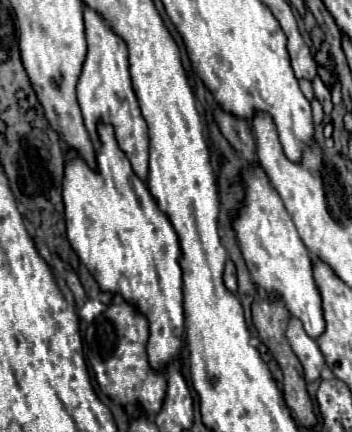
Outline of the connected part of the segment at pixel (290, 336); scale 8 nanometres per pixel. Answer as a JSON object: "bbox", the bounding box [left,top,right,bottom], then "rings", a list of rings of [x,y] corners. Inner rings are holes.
{"bbox":[287,316,325,384],"rings":[[[291,316],[287,320],[287,340],[295,352],[295,356],[299,358],[303,372],[305,372],[305,382],[311,384],[313,380],[319,378],[321,368],[325,366],[325,358],[317,346],[317,342],[305,332],[301,320],[297,320],[295,316]]]}

